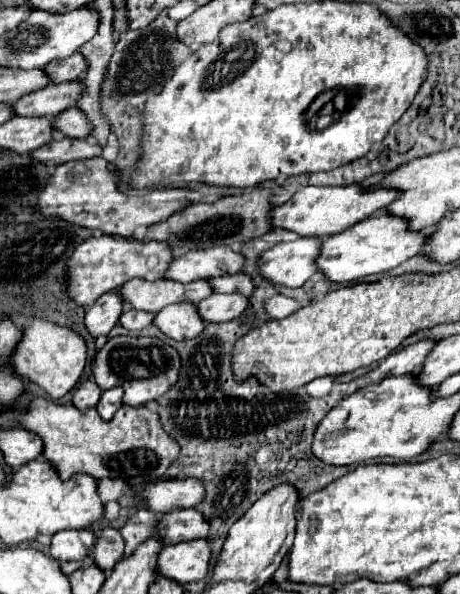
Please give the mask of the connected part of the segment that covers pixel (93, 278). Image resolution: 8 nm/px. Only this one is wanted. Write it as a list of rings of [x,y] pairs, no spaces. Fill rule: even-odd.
[[[94,235],[86,239],[78,249],[72,253],[68,267],[70,267],[70,289],[68,293],[72,299],[82,305],[90,307],[94,301],[104,295],[106,291],[114,291],[118,285],[134,277],[146,277],[148,281],[162,279],[170,261],[174,259],[174,251],[170,245],[162,245],[162,241],[140,241],[132,237],[110,237],[110,235]]]

